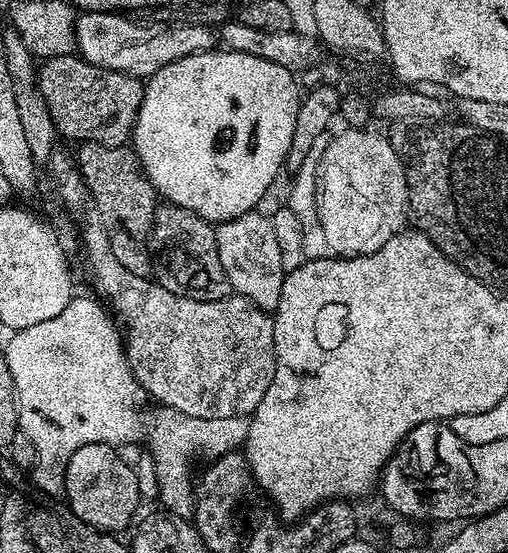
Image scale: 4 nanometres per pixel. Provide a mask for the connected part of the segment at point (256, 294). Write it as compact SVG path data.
M258 212L244 214L230 222L220 223L216 231L219 264L223 264L230 287L240 297L251 300L260 310L276 311L287 271L283 268L283 260L279 260L279 244L272 217Z

